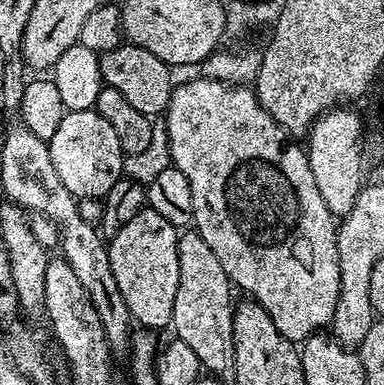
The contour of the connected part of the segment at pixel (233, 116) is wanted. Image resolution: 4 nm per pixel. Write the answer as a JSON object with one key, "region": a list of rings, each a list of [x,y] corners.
{"region":[[[197,77],[191,83],[179,82],[175,86],[174,90],[170,92],[170,104],[166,106],[164,112],[164,120],[166,119],[166,128],[164,128],[164,134],[166,139],[170,142],[170,162],[173,166],[180,169],[180,173],[184,173],[184,177],[188,177],[188,185],[192,185],[192,209],[194,210],[194,222],[193,226],[200,233],[200,237],[204,237],[204,242],[212,249],[212,253],[216,253],[216,257],[220,260],[220,265],[224,268],[224,273],[228,273],[231,284],[235,288],[238,287],[242,291],[247,291],[247,296],[252,297],[253,302],[259,303],[262,308],[268,313],[268,317],[272,317],[272,325],[276,325],[276,329],[280,329],[280,333],[289,343],[295,345],[301,345],[306,342],[306,338],[315,333],[321,332],[323,329],[329,328],[334,322],[334,314],[336,313],[336,301],[340,297],[340,253],[338,252],[338,229],[336,226],[336,217],[328,209],[328,205],[324,205],[324,197],[320,197],[320,189],[316,185],[315,179],[312,177],[312,169],[310,168],[310,162],[306,156],[303,144],[295,141],[292,136],[274,118],[271,117],[265,109],[260,105],[258,96],[254,94],[253,90],[246,85],[231,85],[218,77]]]}

